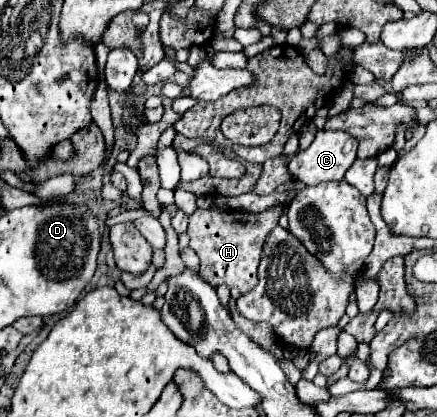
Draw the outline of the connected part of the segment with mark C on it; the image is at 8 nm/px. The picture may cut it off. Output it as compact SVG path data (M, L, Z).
M318 131L314 143L306 151L300 151L292 157L292 161L288 163L288 173L304 185L342 181L344 173L356 159L356 147L358 141L352 135L346 135L344 131Z

